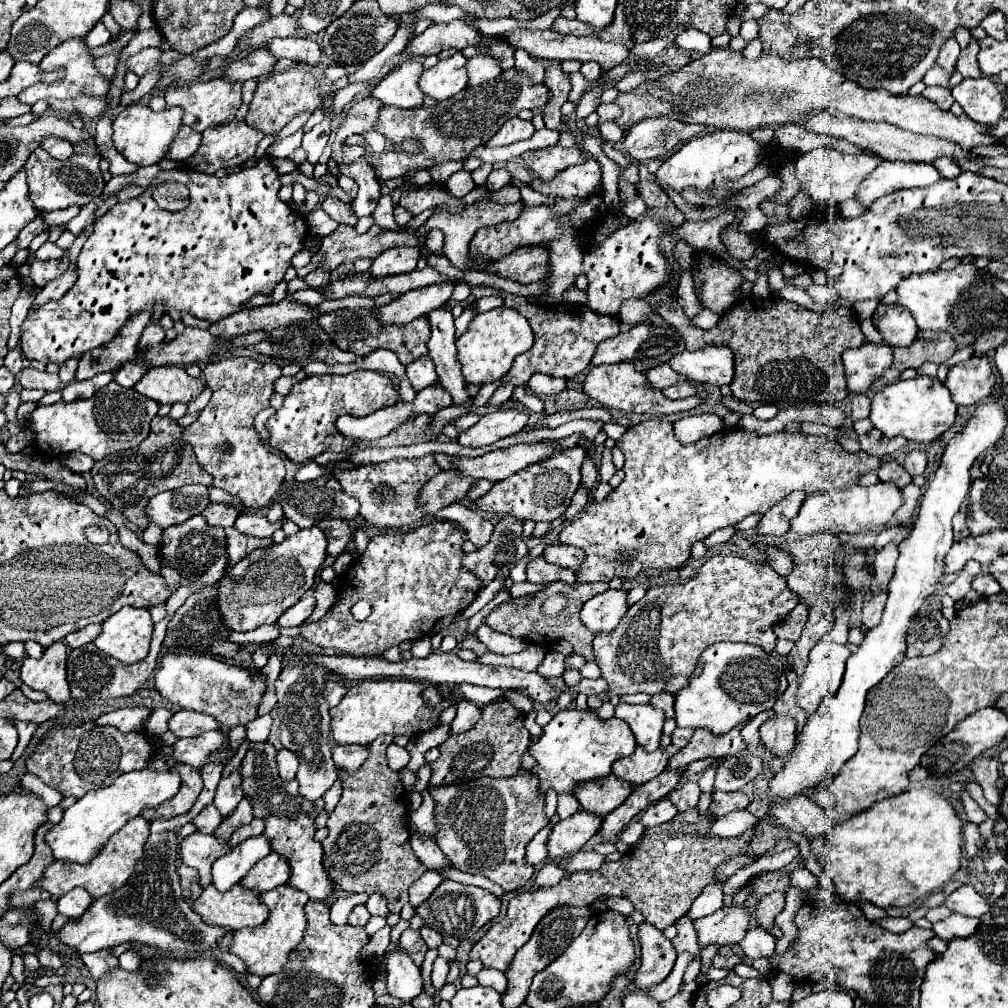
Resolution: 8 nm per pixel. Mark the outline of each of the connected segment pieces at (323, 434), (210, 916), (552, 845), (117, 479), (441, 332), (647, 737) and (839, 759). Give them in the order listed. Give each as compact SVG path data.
M357 370L347 376L309 376L307 380L297 382L283 400L283 406L267 420L265 428L269 430L269 444L283 452L291 462L303 464L313 460L321 452L350 453L359 440L345 438L335 422L341 414L349 416L367 416L379 408L391 406L399 400L397 384L381 374L371 370Z
M209 884L207 888L203 888L201 896L193 902L193 910L201 916L201 920L205 924L215 924L215 926L223 926L223 928L231 928L231 930L239 930L239 928L255 928L261 926L267 920L267 908L261 904L259 900L259 892L243 888L241 884L235 884L231 890L227 892L219 892L213 884Z
M577 810L567 820L559 820L549 836L549 860L561 860L567 854L579 852L583 844L599 832L601 822L603 818L585 810Z
M157 416L151 422L151 434L133 450L123 450L121 454L109 454L103 460L95 462L91 468L93 484L103 500L107 500L113 508L117 508L135 528L145 530L147 518L145 518L145 506L149 498L163 490L175 490L185 484L203 484L211 486L209 474L197 466L197 460L193 458L193 450L189 446L183 446L181 440L183 428L171 420L169 416Z
M449 310L429 312L431 320L431 340L429 340L429 358L435 364L441 386L453 396L453 404L467 404L471 400L467 392L467 382L461 374L461 364L457 362L455 348L455 326Z
M617 704L615 716L625 720L631 728L631 732L637 738L637 744L643 746L647 752L653 752L659 748L661 734L663 734L663 722L665 714L659 708L653 708L651 704Z
M989 398L985 402L979 402L973 416L967 420L965 428L951 438L951 442L945 446L941 464L935 472L935 478L929 482L925 494L921 496L919 512L917 518L913 520L913 530L907 540L899 544L899 558L897 558L897 568L895 574L889 582L889 598L883 610L881 624L865 634L863 644L855 654L847 658L847 668L843 676L843 684L837 690L837 694L827 696L817 712L807 718L801 734L797 736L797 744L791 752L791 758L787 764L769 780L767 788L767 814L765 818L755 826L749 848L737 852L729 860L721 862L713 876L723 882L731 878L737 870L745 868L747 864L753 864L757 858L763 854L771 852L779 842L779 830L781 826L775 822L771 816L771 804L777 804L779 800L791 800L797 794L805 794L805 790L815 790L825 778L835 776L841 766L857 752L857 742L859 742L859 718L865 708L865 696L869 688L879 684L903 658L905 658L905 638L911 620L923 606L923 602L935 592L937 584L941 584L945 572L945 554L953 546L953 528L951 528L951 518L959 512L959 506L969 494L971 488L971 478L969 470L977 456L981 456L987 448L993 448L1005 432L1007 426L1007 410L1005 410L1005 400L995 400Z

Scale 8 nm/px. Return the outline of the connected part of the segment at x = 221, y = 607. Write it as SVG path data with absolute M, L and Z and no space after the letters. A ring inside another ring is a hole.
M313 526L287 536L281 544L257 548L231 566L217 592L217 610L225 620L225 626L235 632L249 632L263 624L275 624L285 610L297 604L299 598L313 588L315 574L327 556L325 546L323 530Z

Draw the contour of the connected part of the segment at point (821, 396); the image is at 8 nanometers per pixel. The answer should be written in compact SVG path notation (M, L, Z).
M747 296L737 300L725 314L721 314L719 322L709 328L701 330L691 324L689 316L683 312L679 302L671 302L659 308L661 318L675 326L681 336L687 342L689 350L699 350L705 344L717 344L717 346L729 346L735 354L735 378L731 382L733 396L743 400L743 402L761 402L761 404L775 404L779 408L799 404L799 402L841 402L847 398L847 386L845 386L845 372L843 372L843 362L841 354L847 348L859 348L865 338L861 338L861 328L855 310L847 308L847 314L827 308L823 314L801 308L795 302L787 302L779 296L769 296L769 298L759 298L759 296Z

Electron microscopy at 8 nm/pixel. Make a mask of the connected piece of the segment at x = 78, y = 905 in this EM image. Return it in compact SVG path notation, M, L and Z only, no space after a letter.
M73 888L71 892L67 892L65 896L61 896L57 900L57 910L63 916L79 918L91 906L91 902L93 902L93 898L83 888Z

